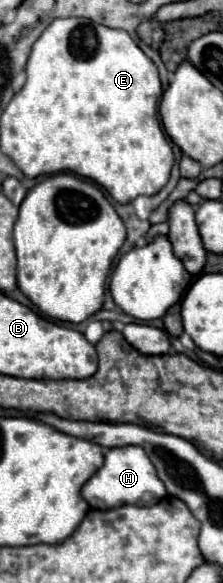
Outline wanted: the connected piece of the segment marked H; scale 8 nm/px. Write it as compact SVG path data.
M125 445L125 447L109 449L109 453L105 453L103 467L97 469L97 473L83 485L81 495L91 509L109 511L123 505L151 507L167 495L167 489L165 485L161 485L161 479L157 477L157 471L149 461L147 453L137 445Z

